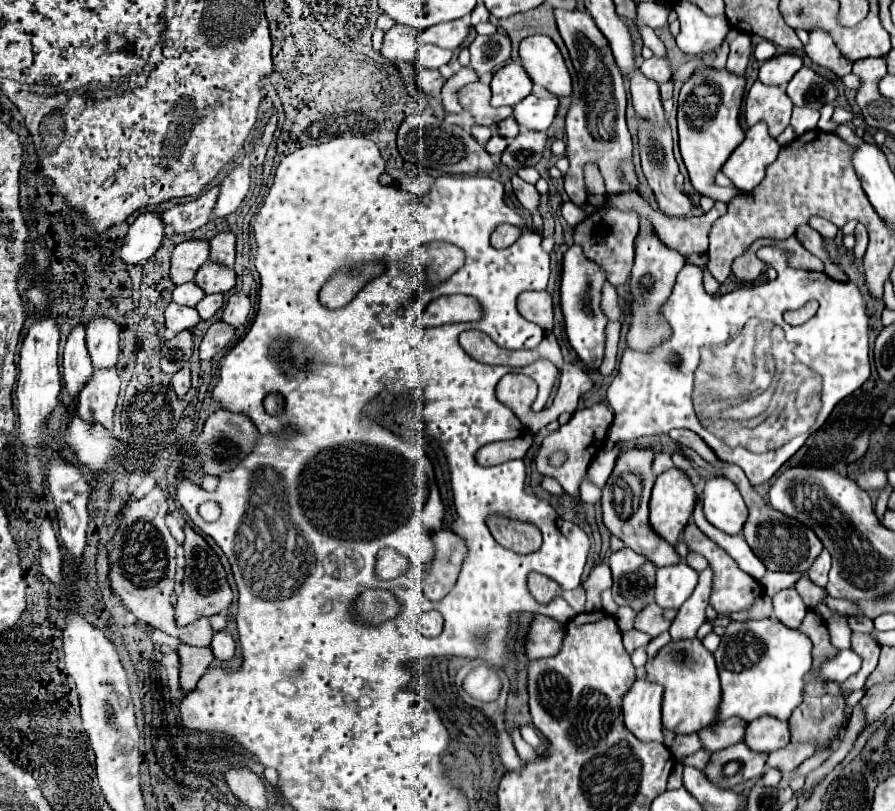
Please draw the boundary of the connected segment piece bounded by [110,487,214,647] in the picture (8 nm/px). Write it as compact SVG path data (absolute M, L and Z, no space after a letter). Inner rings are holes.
M156 487L142 501L134 503L132 509L124 509L120 529L114 535L114 551L110 553L110 587L120 597L120 601L150 627L160 629L168 635L178 637L186 645L210 647L212 627L207 617L195 621L195 625L178 627L174 621L174 605L170 597L174 593L174 573L176 573L176 539L170 535L166 525L166 497L160 487Z

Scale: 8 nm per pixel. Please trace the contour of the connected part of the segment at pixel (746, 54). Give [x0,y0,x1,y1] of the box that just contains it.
[726,29,752,75]

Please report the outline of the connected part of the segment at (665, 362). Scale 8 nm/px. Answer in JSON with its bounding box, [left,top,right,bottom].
[608,246,870,487]

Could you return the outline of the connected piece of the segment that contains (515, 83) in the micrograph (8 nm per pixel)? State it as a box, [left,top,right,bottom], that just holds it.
[490,63,532,107]

